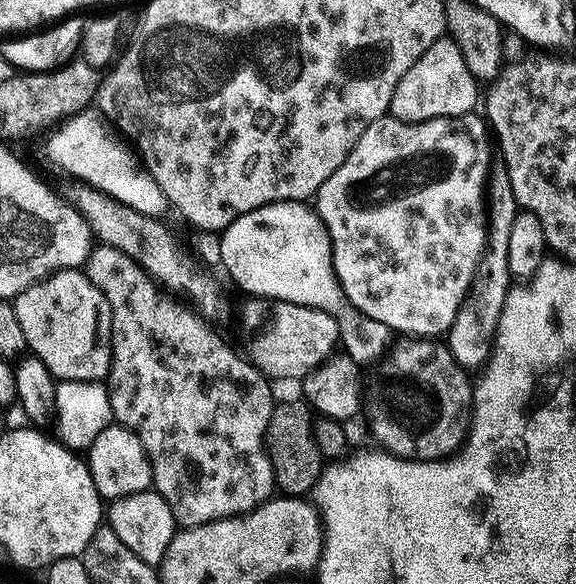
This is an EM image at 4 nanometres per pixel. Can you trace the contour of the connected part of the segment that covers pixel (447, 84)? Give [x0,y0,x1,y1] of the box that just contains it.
[389,34,479,124]

